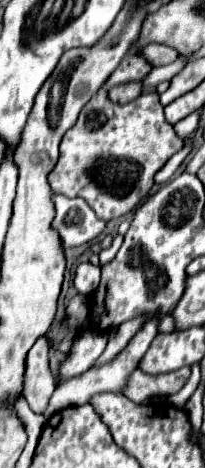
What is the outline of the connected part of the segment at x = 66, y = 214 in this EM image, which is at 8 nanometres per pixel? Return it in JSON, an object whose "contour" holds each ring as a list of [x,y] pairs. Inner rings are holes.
{"contour":[[[54,195],[54,205],[56,217],[52,227],[60,233],[64,247],[80,247],[104,233],[106,221],[96,219],[96,213],[86,201]]]}

